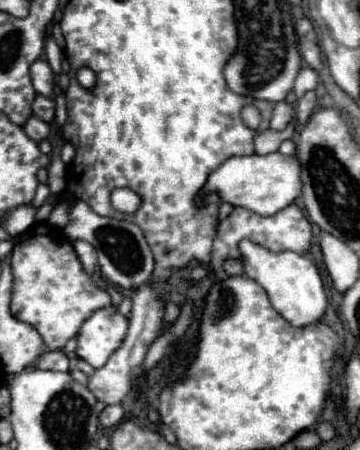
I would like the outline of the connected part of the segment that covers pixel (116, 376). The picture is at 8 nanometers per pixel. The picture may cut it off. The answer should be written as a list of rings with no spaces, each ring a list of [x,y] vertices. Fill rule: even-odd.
[[[147,282],[143,284],[135,298],[133,298],[133,310],[131,310],[131,322],[129,322],[129,330],[127,336],[123,338],[123,344],[111,354],[111,360],[107,360],[107,364],[99,370],[93,372],[93,376],[89,376],[89,384],[87,388],[91,390],[91,394],[105,402],[105,404],[121,404],[123,398],[131,392],[131,384],[133,378],[141,372],[141,364],[145,360],[145,354],[151,346],[151,342],[159,336],[163,328],[163,302],[155,296],[153,286]]]

